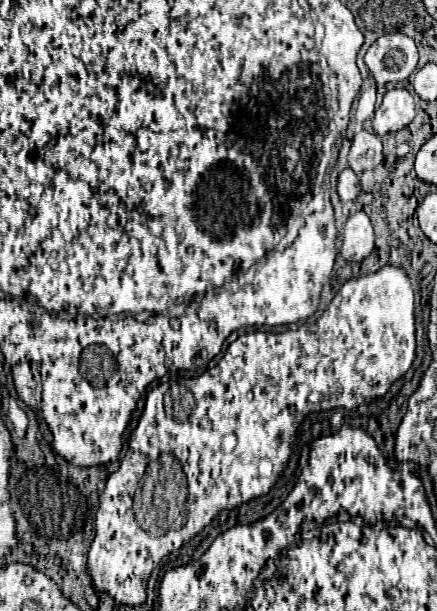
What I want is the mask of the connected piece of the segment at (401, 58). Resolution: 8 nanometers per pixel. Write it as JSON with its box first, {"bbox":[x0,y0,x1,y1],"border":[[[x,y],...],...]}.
{"bbox":[365,32,417,86],"border":[[[403,32],[383,34],[367,50],[365,64],[377,80],[377,86],[405,80],[417,66],[415,42]]]}

